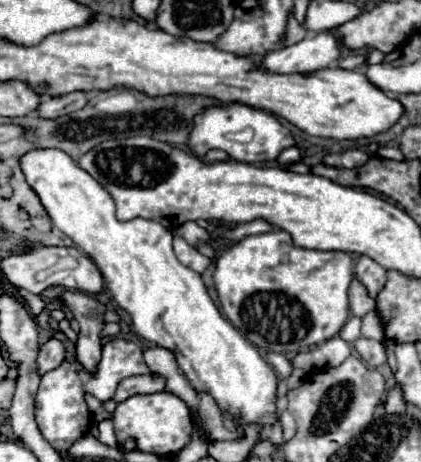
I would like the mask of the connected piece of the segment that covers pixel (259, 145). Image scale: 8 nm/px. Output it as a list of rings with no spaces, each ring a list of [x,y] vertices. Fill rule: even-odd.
[[[245,104],[209,108],[209,112],[203,112],[201,116],[197,116],[197,124],[193,126],[193,136],[189,138],[189,148],[197,156],[207,154],[211,148],[221,148],[233,160],[241,160],[241,162],[249,162],[249,164],[259,164],[265,160],[273,162],[289,146],[295,146],[293,134],[273,114],[249,108]],[[245,128],[253,130],[253,138],[249,142],[239,142],[237,134],[243,132]]]

